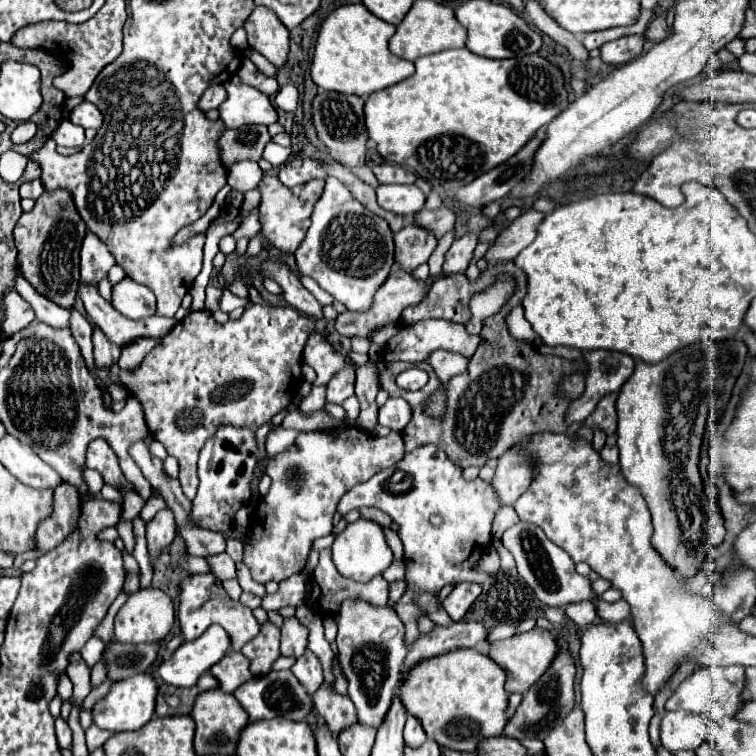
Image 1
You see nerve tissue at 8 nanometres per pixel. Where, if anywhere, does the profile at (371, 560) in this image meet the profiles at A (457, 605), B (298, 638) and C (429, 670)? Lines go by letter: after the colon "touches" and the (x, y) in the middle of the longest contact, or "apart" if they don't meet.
A: apart
B: apart
C: apart

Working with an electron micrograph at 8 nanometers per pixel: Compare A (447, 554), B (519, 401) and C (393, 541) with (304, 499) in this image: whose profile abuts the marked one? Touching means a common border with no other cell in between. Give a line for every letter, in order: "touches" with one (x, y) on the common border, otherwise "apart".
A: touches (368, 479)
B: touches (403, 442)
C: apart

